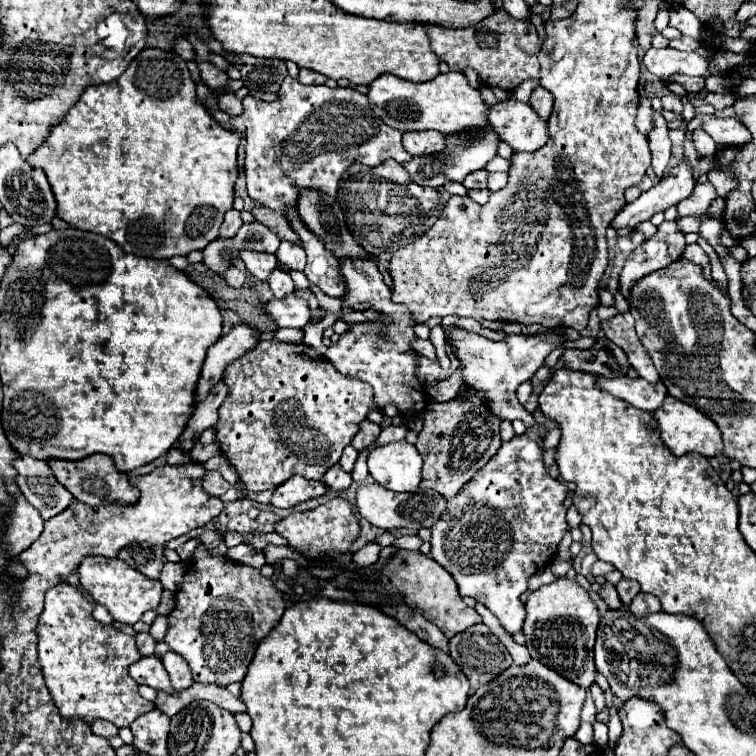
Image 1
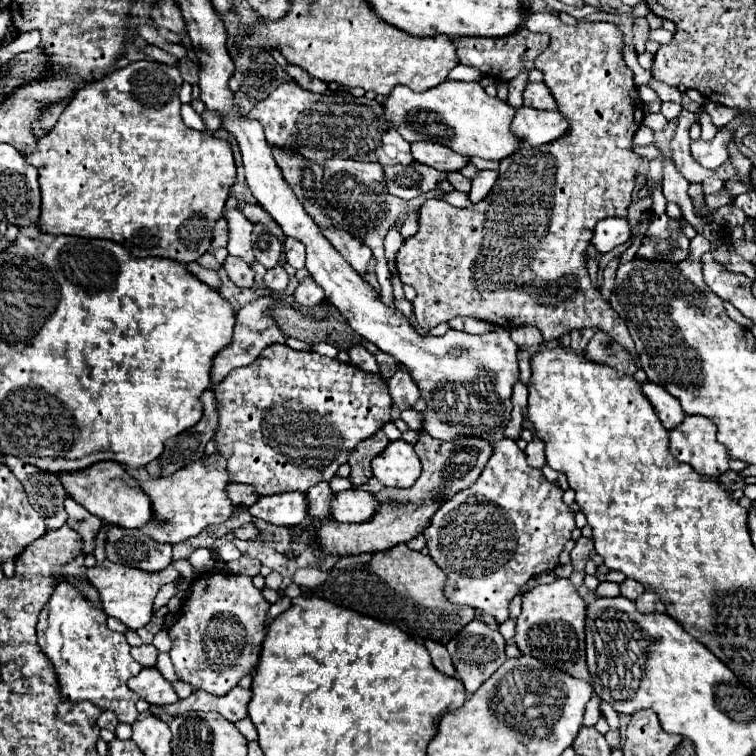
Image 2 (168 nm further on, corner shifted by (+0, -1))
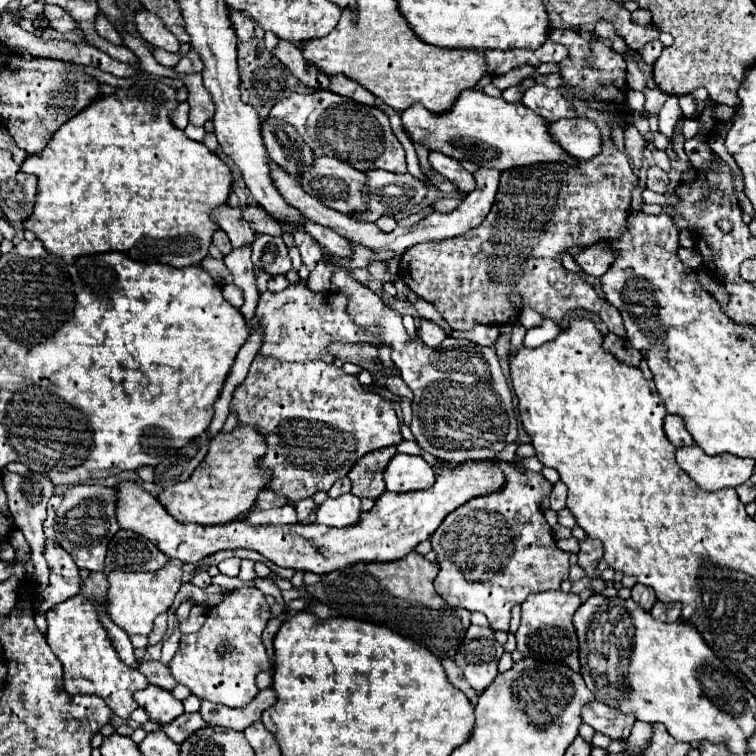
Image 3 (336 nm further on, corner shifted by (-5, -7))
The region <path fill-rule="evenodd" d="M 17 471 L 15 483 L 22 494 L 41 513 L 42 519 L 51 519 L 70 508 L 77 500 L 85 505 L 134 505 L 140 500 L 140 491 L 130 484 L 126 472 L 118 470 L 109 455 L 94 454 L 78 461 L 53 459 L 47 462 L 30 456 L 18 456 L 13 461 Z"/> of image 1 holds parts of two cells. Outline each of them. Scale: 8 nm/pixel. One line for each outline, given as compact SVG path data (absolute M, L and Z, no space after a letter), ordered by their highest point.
M94 454L78 461L53 459L48 460L47 463L58 483L66 487L75 500L85 505L92 507L107 504L130 506L140 500L138 488L130 484L129 476L126 475L126 472L118 470L109 455Z
M18 456L13 466L17 471L15 483L29 503L41 513L42 519L57 516L75 501L72 493L58 483L47 462L30 456Z

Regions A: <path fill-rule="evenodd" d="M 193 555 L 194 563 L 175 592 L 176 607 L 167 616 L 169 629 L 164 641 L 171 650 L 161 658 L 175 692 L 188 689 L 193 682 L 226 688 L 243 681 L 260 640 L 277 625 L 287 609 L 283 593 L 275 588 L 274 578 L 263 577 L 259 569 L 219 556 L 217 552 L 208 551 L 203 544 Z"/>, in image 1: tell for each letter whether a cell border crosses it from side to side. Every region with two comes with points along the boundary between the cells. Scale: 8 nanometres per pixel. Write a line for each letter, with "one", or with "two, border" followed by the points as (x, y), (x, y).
A: two, border (171, 650), (179, 655), (187, 665), (193, 681)

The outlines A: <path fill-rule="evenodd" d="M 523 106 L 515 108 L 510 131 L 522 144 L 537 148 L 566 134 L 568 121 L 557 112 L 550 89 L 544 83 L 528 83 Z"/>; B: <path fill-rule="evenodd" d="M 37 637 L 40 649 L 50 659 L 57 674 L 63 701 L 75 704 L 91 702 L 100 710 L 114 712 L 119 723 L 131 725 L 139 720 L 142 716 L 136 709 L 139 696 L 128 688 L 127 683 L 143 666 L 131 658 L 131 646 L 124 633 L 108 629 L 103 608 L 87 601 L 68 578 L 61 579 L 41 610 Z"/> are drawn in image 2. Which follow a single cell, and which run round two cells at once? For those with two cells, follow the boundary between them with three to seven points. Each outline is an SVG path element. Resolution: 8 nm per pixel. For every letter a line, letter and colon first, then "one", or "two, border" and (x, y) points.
A: two, border (523, 105), (540, 110), (556, 111)
B: one

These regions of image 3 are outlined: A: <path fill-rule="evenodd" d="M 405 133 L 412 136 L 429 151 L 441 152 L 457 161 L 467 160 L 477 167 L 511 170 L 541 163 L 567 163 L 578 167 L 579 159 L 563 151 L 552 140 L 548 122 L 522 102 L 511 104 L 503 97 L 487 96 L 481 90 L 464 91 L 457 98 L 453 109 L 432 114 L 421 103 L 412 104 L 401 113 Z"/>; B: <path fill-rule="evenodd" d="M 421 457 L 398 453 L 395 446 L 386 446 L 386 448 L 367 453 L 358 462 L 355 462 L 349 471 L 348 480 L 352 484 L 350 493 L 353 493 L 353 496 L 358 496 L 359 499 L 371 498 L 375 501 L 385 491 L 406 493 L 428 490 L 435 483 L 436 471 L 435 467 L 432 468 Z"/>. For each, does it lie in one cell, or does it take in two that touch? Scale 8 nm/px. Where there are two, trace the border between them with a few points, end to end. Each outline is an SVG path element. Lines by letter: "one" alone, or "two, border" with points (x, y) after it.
A: one
B: two, border (397, 452), (388, 461), (383, 470), (383, 481), (386, 490)

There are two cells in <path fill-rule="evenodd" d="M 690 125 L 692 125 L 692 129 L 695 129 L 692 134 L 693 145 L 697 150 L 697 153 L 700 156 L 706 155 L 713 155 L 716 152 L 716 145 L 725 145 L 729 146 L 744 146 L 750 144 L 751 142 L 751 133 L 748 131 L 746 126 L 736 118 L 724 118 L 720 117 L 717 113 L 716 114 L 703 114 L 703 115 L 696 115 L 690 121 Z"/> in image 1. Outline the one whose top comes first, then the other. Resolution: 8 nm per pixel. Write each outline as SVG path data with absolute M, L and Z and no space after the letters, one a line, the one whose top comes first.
M716 114L696 115L690 121L692 129L704 128L717 144L729 146L744 146L750 144L751 133L746 126L736 118L724 118Z
M697 128L692 134L693 145L700 156L713 155L716 152L716 141L704 128Z

